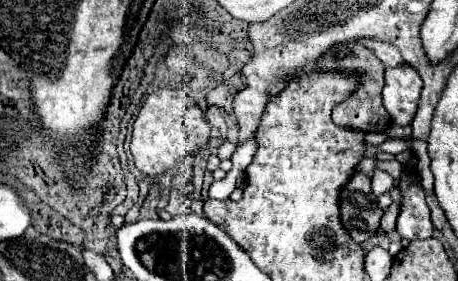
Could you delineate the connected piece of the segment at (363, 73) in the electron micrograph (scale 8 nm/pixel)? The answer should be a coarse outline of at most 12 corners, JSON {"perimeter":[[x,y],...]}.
{"perimeter":[[332,46],[318,70],[356,72],[362,86],[334,108],[338,126],[384,132],[384,64],[364,46]]}

